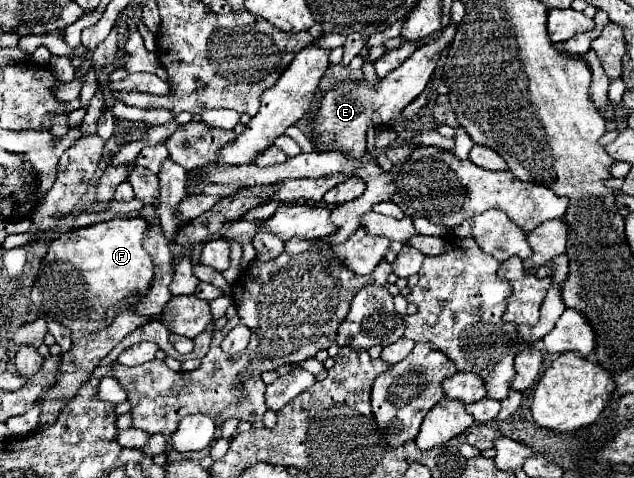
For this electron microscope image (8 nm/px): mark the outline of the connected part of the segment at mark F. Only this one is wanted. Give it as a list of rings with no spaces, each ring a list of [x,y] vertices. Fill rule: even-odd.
[[[112,218],[112,220],[104,220],[86,228],[76,228],[76,230],[68,230],[64,234],[58,236],[58,240],[50,242],[48,246],[48,254],[44,258],[44,270],[40,270],[36,284],[32,288],[32,302],[36,304],[36,308],[48,318],[48,320],[58,320],[60,324],[72,328],[72,348],[68,352],[62,354],[60,360],[60,374],[56,378],[56,384],[50,386],[50,390],[46,390],[42,394],[42,406],[40,406],[40,428],[46,428],[46,424],[54,424],[54,420],[58,420],[58,412],[60,408],[64,408],[66,400],[70,400],[70,396],[78,394],[78,388],[90,378],[90,374],[94,372],[94,368],[98,366],[98,362],[130,332],[134,332],[136,328],[140,328],[142,324],[149,321],[147,317],[138,316],[134,312],[136,305],[127,307],[120,311],[112,321],[112,324],[106,324],[106,310],[116,304],[122,302],[126,296],[140,292],[144,294],[146,288],[150,286],[152,278],[154,278],[154,266],[152,266],[152,258],[150,254],[142,248],[142,240],[146,236],[146,222],[142,218]]]

